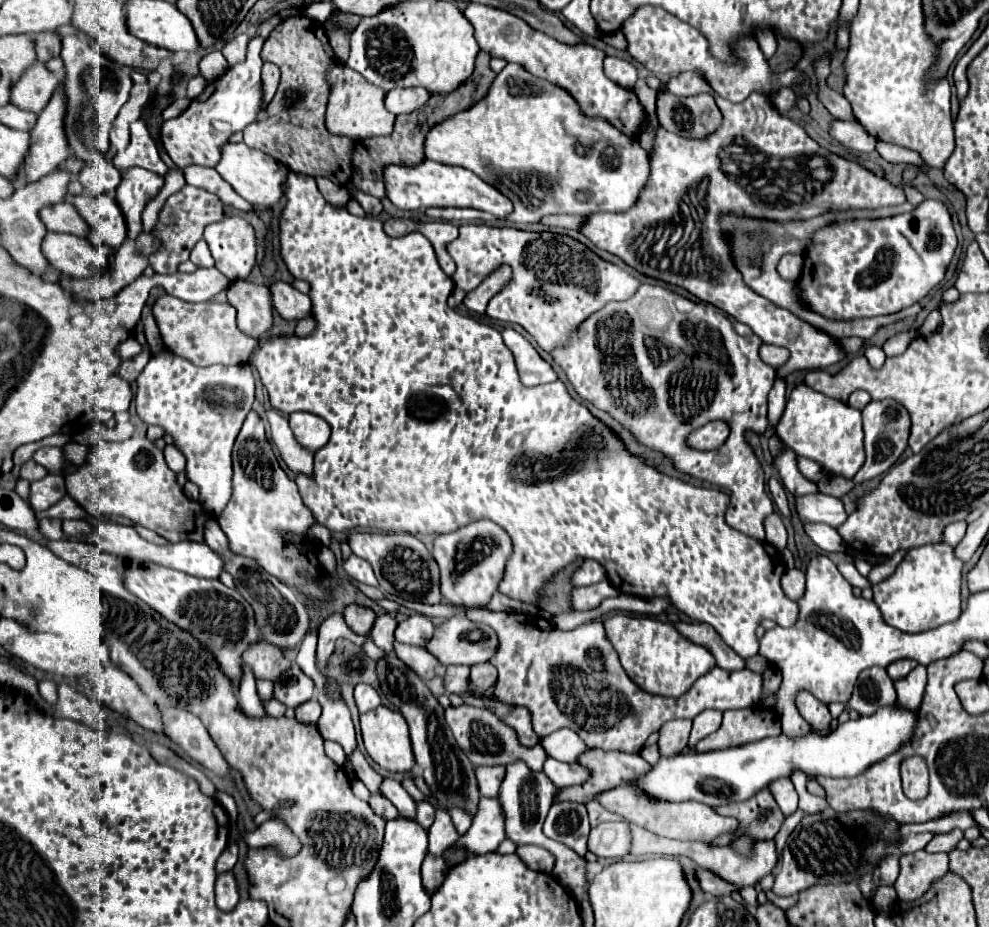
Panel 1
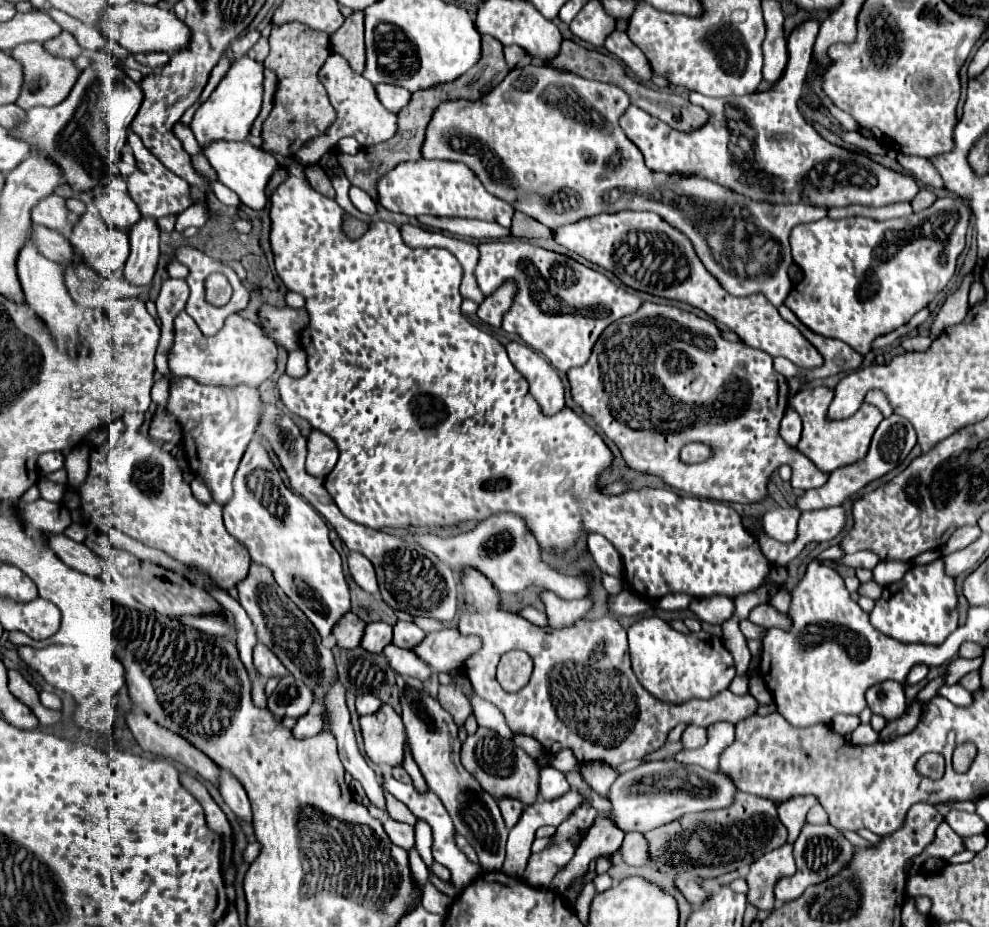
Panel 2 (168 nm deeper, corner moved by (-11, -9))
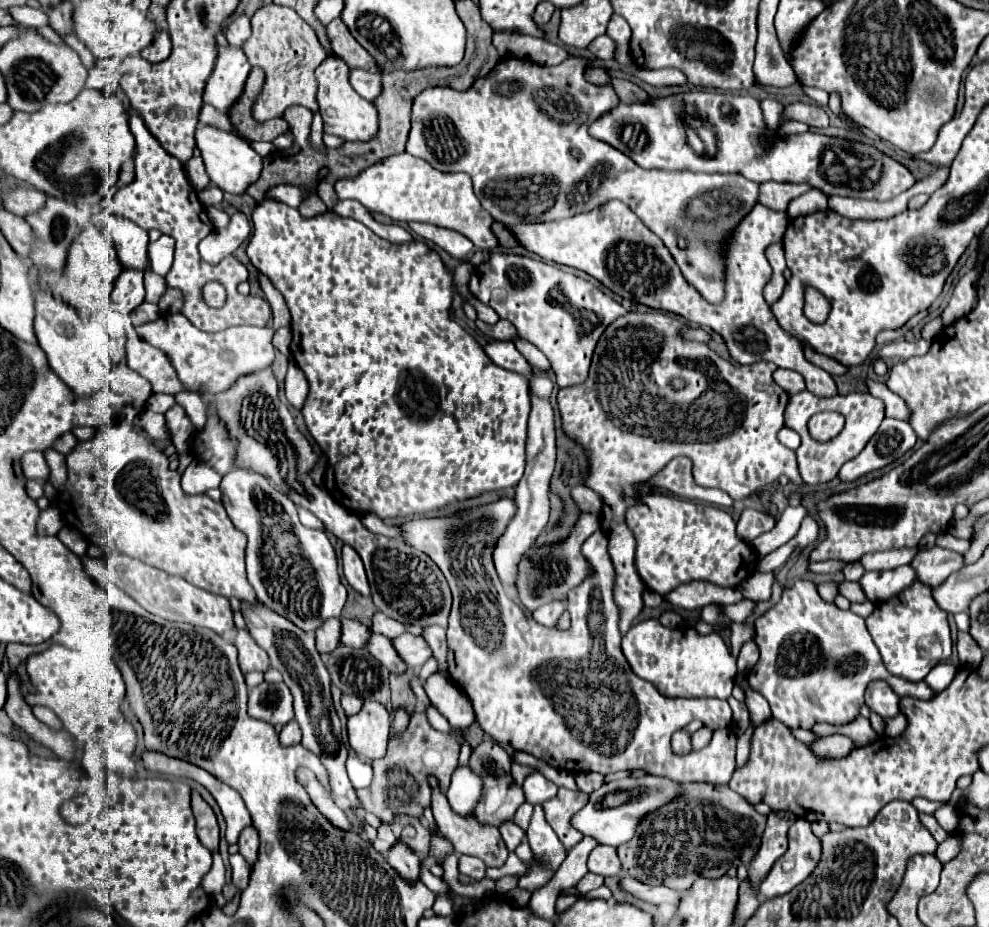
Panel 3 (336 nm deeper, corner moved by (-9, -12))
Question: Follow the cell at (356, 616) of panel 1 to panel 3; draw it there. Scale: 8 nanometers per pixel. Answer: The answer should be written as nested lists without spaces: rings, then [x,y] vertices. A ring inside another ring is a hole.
[[[340,618],[326,620],[316,630],[316,648],[320,652],[334,652],[340,646]]]

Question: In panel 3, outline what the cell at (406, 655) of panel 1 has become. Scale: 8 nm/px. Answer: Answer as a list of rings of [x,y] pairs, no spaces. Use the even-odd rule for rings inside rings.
[[[372,634],[368,640],[368,652],[382,664],[386,666],[392,674],[402,674],[406,672],[404,660],[400,660],[400,656],[396,656],[396,648],[392,648],[392,642],[380,634]]]

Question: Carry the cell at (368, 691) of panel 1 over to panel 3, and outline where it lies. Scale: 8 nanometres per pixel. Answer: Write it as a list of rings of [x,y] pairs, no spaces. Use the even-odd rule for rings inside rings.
[[[344,694],[344,696],[342,696],[342,708],[346,710],[346,714],[348,714],[348,716],[352,716],[352,714],[360,712],[360,708],[362,708],[362,700],[360,700],[358,696]]]

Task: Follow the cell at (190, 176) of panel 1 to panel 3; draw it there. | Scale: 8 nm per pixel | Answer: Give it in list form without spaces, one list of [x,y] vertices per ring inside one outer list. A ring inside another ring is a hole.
[[[204,188],[200,192],[200,200],[206,204],[206,206],[214,206],[214,204],[220,204],[224,200],[224,192],[220,188]]]

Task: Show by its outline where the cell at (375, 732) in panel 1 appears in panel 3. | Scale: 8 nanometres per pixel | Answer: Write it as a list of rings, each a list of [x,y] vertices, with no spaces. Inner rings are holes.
[[[364,702],[358,714],[348,716],[348,740],[356,754],[368,760],[384,758],[390,740],[390,712],[380,702]]]

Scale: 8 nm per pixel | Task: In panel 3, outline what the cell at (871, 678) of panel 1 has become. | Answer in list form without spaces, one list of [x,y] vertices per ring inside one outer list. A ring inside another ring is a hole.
[[[876,680],[866,688],[866,706],[882,718],[894,718],[900,712],[900,698],[884,680]]]

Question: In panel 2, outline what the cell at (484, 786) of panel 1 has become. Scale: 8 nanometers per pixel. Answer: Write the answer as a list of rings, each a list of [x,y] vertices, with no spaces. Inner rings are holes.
[[[508,797],[502,799],[502,801],[498,801],[498,805],[500,805],[502,817],[506,821],[506,827],[512,829],[518,823],[518,819],[520,819],[520,815],[524,811],[524,805],[520,801],[514,801],[514,799],[508,799]]]

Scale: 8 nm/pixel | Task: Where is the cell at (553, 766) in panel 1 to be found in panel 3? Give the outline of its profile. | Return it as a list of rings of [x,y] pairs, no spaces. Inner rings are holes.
[[[534,772],[524,780],[524,794],[526,802],[530,804],[544,804],[544,800],[554,798],[556,792],[558,792],[556,784],[544,778],[540,772]]]

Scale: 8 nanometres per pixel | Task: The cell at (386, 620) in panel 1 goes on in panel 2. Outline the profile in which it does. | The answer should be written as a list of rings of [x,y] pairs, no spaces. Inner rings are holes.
[[[368,623],[364,629],[364,637],[360,647],[364,647],[370,653],[382,653],[382,649],[390,643],[392,637],[392,625],[388,623]]]

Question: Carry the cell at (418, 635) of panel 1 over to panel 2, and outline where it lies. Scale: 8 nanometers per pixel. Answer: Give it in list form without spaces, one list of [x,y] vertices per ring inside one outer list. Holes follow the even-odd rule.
[[[396,621],[392,627],[392,643],[404,649],[414,647],[424,637],[424,631],[416,623],[406,623],[406,621]]]

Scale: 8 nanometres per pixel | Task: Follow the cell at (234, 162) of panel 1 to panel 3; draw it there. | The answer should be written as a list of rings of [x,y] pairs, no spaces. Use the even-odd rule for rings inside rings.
[[[200,126],[196,130],[196,146],[200,148],[200,154],[204,158],[206,174],[220,190],[230,192],[234,196],[242,196],[246,194],[248,186],[260,178],[262,156],[256,150],[252,150],[252,146],[246,140],[232,136],[228,132],[222,132],[214,126]]]

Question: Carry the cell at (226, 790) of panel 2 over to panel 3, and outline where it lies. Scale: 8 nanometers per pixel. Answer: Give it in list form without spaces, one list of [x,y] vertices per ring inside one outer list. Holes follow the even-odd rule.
[[[244,826],[244,830],[240,832],[240,840],[238,840],[238,846],[240,846],[240,854],[250,862],[254,864],[256,862],[256,856],[258,856],[258,832],[254,826]]]

